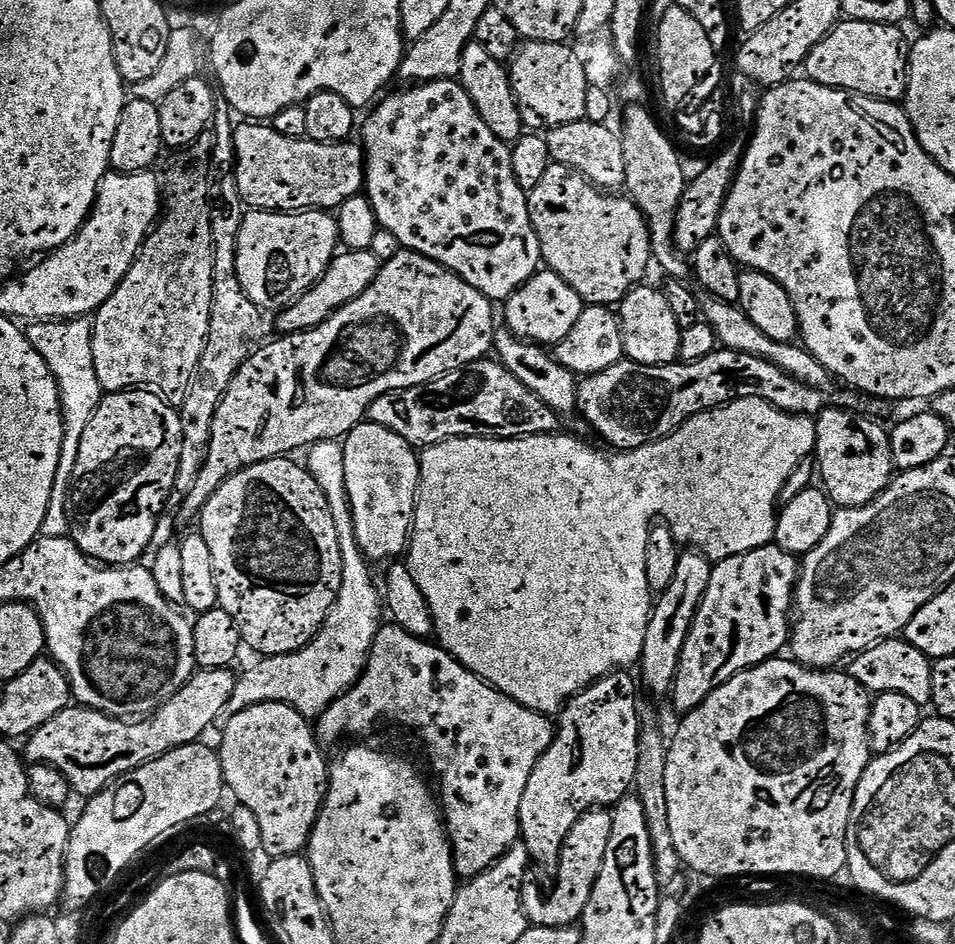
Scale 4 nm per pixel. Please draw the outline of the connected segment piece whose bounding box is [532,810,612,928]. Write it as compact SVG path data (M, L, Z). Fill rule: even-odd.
M593 810L578 820L554 865L554 871L560 875L560 892L552 896L552 904L540 904L540 908L532 904L532 916L536 916L535 927L570 928L583 917L586 902L590 902L590 894L594 894L594 882L598 882L598 874L602 874L602 862L606 862L606 846L610 846L611 833L611 811Z

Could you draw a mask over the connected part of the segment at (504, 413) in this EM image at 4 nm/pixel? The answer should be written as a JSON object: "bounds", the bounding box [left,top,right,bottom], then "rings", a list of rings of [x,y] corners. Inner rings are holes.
{"bounds":[367,358,550,450],"rings":[[[496,358],[476,360],[453,372],[439,376],[423,384],[419,390],[407,388],[390,394],[382,394],[368,407],[367,419],[378,426],[386,426],[386,430],[394,430],[394,434],[402,434],[412,447],[423,450],[430,444],[441,444],[444,440],[453,440],[456,436],[487,436],[497,440],[518,440],[533,435],[532,423],[536,423],[535,431],[540,434],[549,431],[544,419],[550,415],[550,409],[526,386],[522,386],[519,378],[510,369],[504,367]]]}

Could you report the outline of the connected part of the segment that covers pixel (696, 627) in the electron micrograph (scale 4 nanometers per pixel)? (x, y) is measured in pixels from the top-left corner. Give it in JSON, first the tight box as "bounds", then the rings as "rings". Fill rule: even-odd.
{"bounds":[670,543,801,714],"rings":[[[775,543],[715,561],[710,586],[706,586],[706,594],[686,638],[686,646],[682,650],[680,665],[676,671],[676,680],[672,684],[670,701],[672,700],[673,706],[680,714],[692,712],[708,695],[718,690],[718,686],[730,682],[730,678],[734,678],[739,672],[779,657],[783,653],[780,651],[789,647],[790,617],[794,612],[796,585],[801,571],[801,561],[789,552],[783,552]]]}

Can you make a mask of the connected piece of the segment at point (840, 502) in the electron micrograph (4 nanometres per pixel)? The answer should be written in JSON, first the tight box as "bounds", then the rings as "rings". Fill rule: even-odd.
{"bounds":[814,410,894,508],"rings":[[[825,410],[815,417],[816,446],[814,461],[820,467],[820,480],[829,500],[836,508],[862,508],[874,502],[887,489],[894,479],[892,463],[892,437],[889,429],[883,428],[883,423],[869,418],[856,410]]]}

